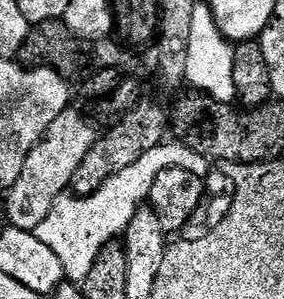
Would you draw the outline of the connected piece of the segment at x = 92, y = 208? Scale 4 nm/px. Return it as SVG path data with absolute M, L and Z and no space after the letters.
M164 143L153 147L133 167L125 167L121 175L113 175L101 188L87 197L64 195L58 197L45 219L34 229L37 239L50 248L61 259L61 267L68 282L82 282L89 273L90 267L106 245L122 238L133 219L136 210L148 200L151 192L151 179L163 169L178 167L198 170L200 158L196 157L186 144Z

